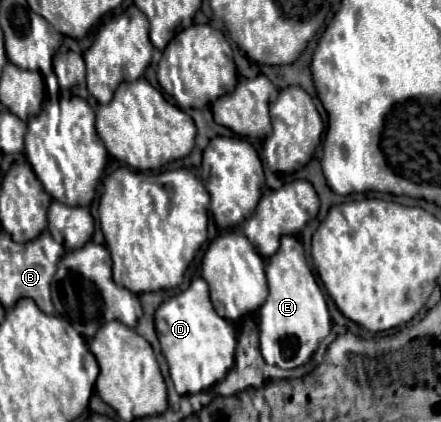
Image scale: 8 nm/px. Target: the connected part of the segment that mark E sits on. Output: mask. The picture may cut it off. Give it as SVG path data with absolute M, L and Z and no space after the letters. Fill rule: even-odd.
M283 236L279 252L273 254L265 266L269 296L259 308L259 336L261 354L267 364L279 368L297 368L305 364L317 350L319 342L331 330L331 316L325 296L307 266L301 242L295 236Z

